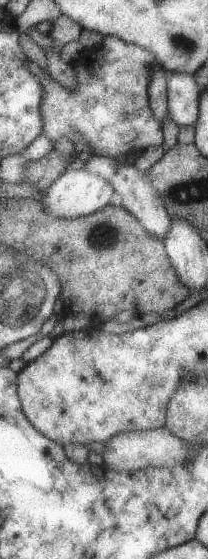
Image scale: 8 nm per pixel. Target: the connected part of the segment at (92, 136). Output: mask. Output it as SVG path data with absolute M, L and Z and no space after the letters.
M104 36L101 46L97 46L96 51L90 53L88 61L84 57L79 60L72 64L78 77L78 87L74 89L66 89L64 85L60 85L48 75L40 65L30 62L30 71L42 83L42 91L44 91L42 101L40 101L40 113L42 113L42 123L44 123L43 136L52 139L54 143L62 135L66 135L72 141L76 137L82 137L88 141L93 156L114 160L120 155L137 156L148 147L162 146L163 127L154 117L148 97L148 83L150 83L152 67L158 64L152 51L132 45L132 43L125 43L122 39L113 36Z

